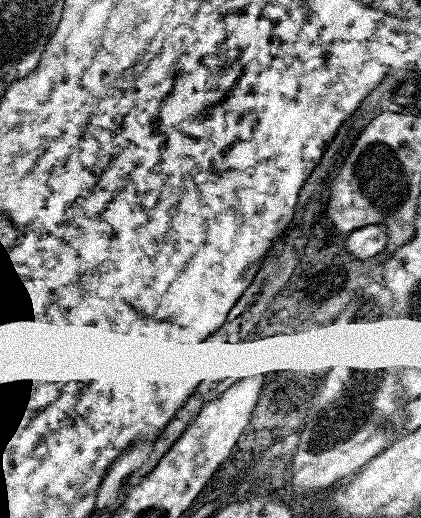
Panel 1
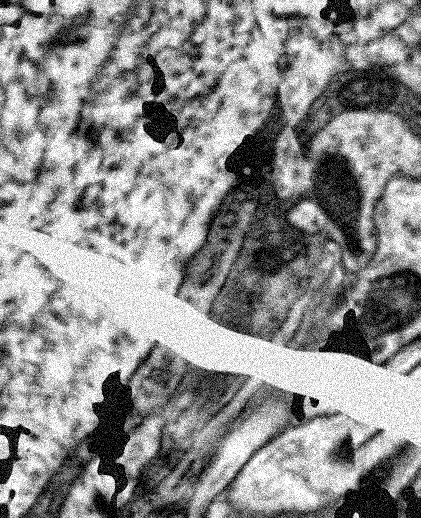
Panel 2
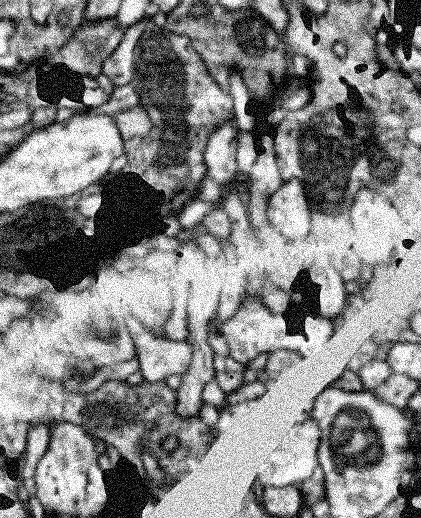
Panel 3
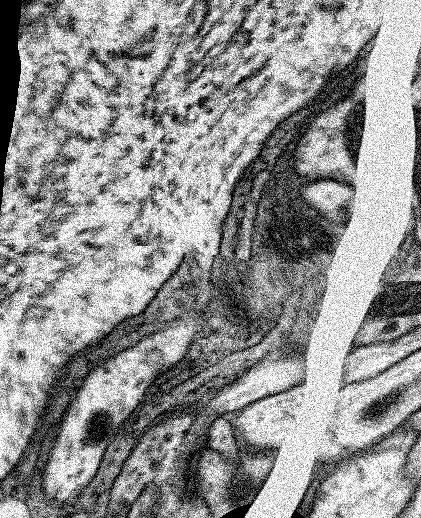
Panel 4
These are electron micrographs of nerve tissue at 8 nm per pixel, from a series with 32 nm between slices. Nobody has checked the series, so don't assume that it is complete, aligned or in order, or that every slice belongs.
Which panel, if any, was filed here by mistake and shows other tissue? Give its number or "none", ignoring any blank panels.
3

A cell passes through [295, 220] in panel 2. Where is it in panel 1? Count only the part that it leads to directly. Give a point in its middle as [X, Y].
[366, 241]

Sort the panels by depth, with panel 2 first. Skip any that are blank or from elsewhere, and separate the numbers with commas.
2, 4, 1

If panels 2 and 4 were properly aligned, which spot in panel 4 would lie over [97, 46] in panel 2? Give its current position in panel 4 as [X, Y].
[158, 59]

